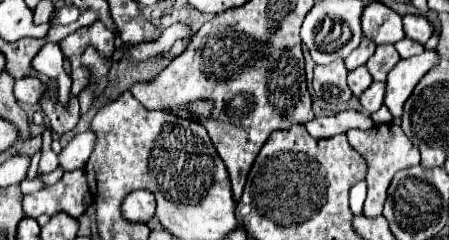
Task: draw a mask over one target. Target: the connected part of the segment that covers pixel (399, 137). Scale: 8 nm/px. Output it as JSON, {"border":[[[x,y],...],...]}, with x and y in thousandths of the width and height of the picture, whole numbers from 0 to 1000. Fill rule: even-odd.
{"border":[[[846,517],[846,525],[833,525],[824,542],[775,542],[771,550],[771,575],[780,592],[780,608],[806,642],[806,658],[815,667],[815,758],[820,758],[820,825],[811,842],[811,900],[846,900],[851,892],[851,858],[855,858],[855,833],[860,833],[860,792],[869,775],[869,750],[873,733],[886,717],[886,708],[900,708],[900,700],[913,700],[913,692],[927,692],[935,683],[935,633],[931,617],[904,575],[904,558],[895,550],[891,525],[878,525],[878,517]]]}

